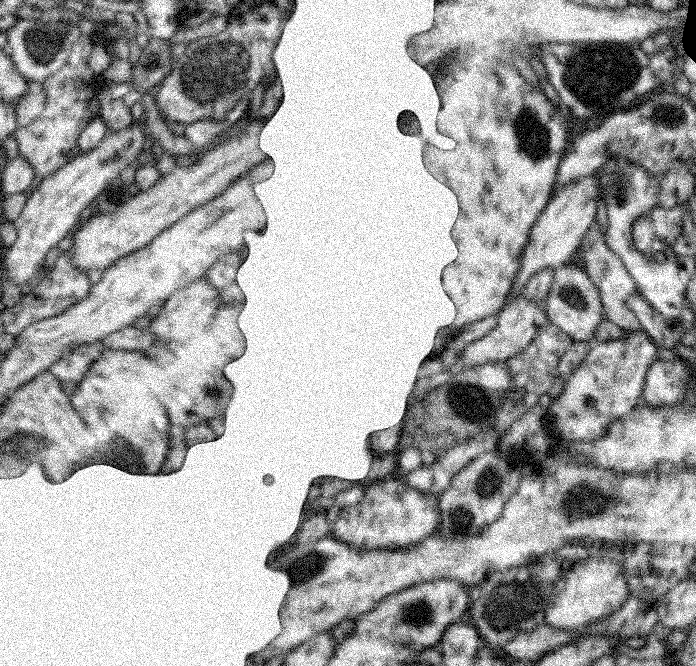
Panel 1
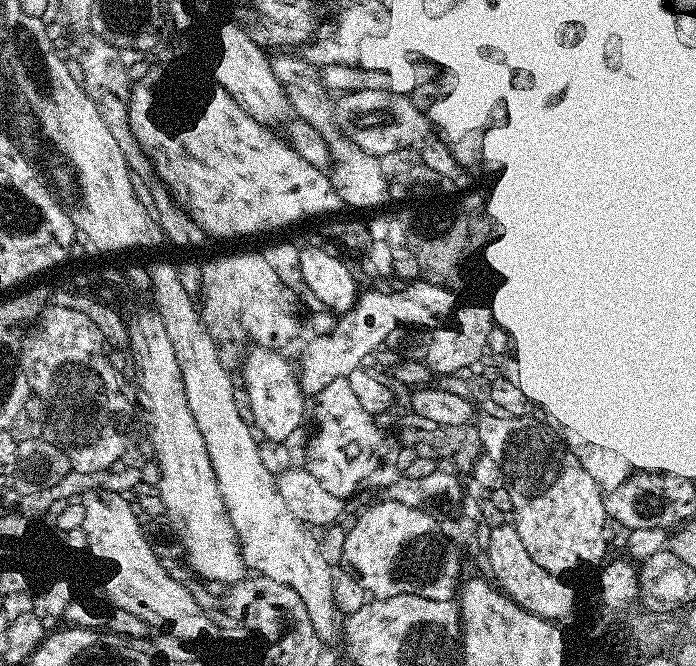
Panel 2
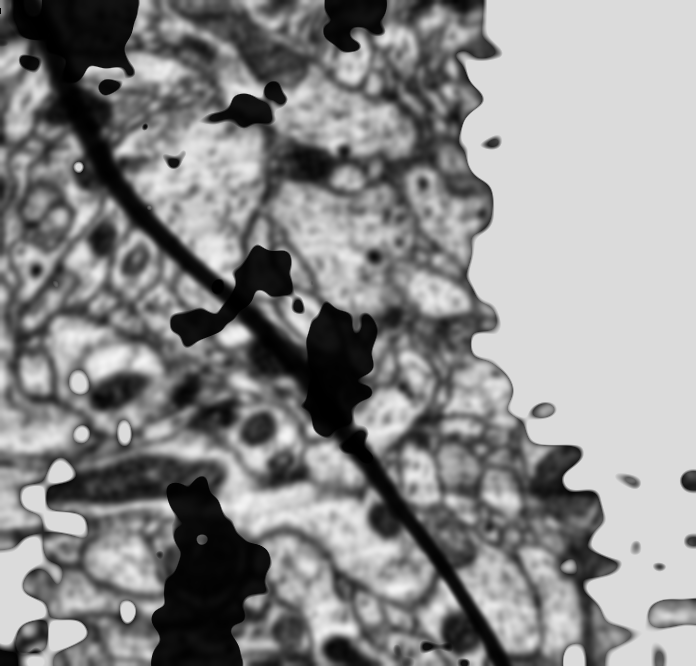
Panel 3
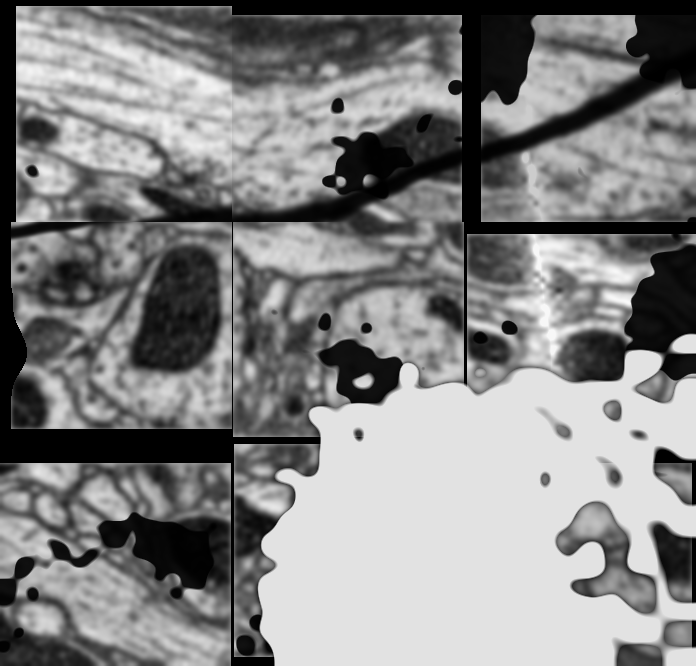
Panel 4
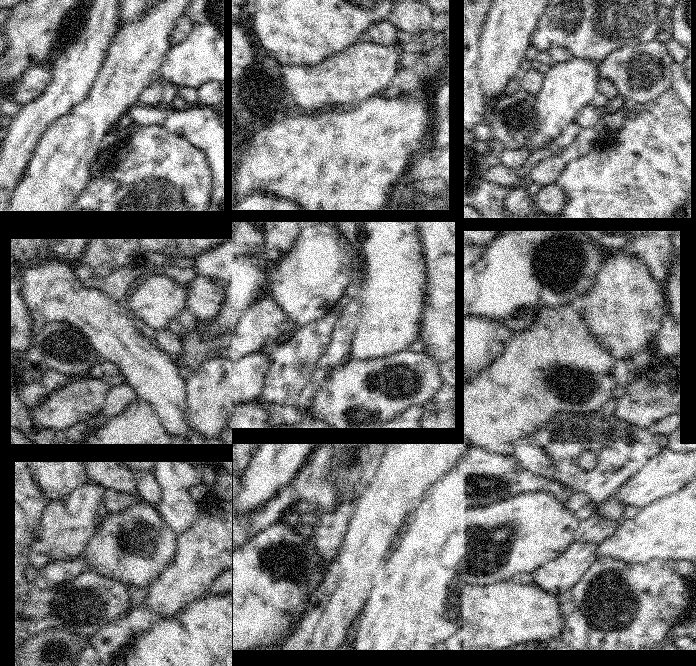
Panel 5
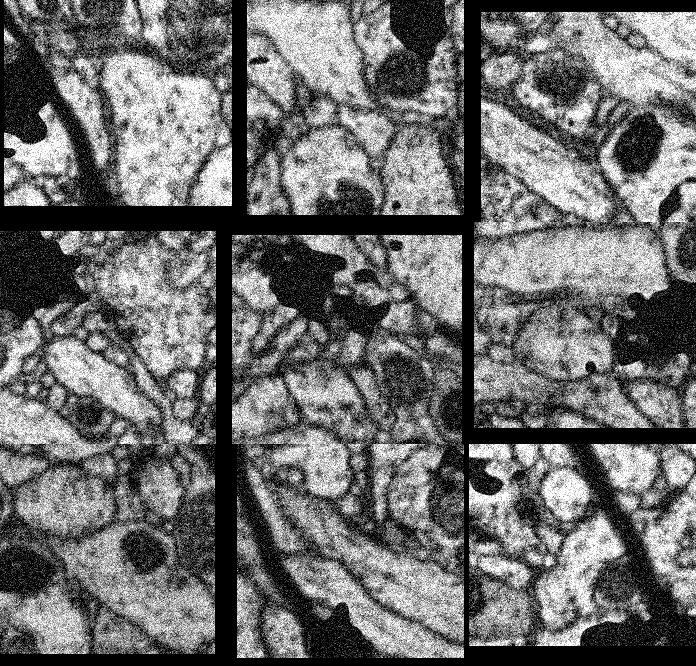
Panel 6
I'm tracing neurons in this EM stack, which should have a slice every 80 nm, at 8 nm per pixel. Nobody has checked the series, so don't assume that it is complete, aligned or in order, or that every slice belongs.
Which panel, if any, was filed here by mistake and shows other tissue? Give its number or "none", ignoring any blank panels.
4

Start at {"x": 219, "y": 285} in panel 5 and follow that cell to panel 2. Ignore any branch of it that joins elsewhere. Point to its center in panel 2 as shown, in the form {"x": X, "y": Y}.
{"x": 283, "y": 257}

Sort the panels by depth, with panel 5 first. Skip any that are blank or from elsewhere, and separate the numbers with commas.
5, 6, 2, 1, 3

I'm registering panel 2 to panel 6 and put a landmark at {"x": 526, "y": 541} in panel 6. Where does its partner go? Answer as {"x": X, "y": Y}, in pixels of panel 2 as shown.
{"x": 371, "y": 251}

